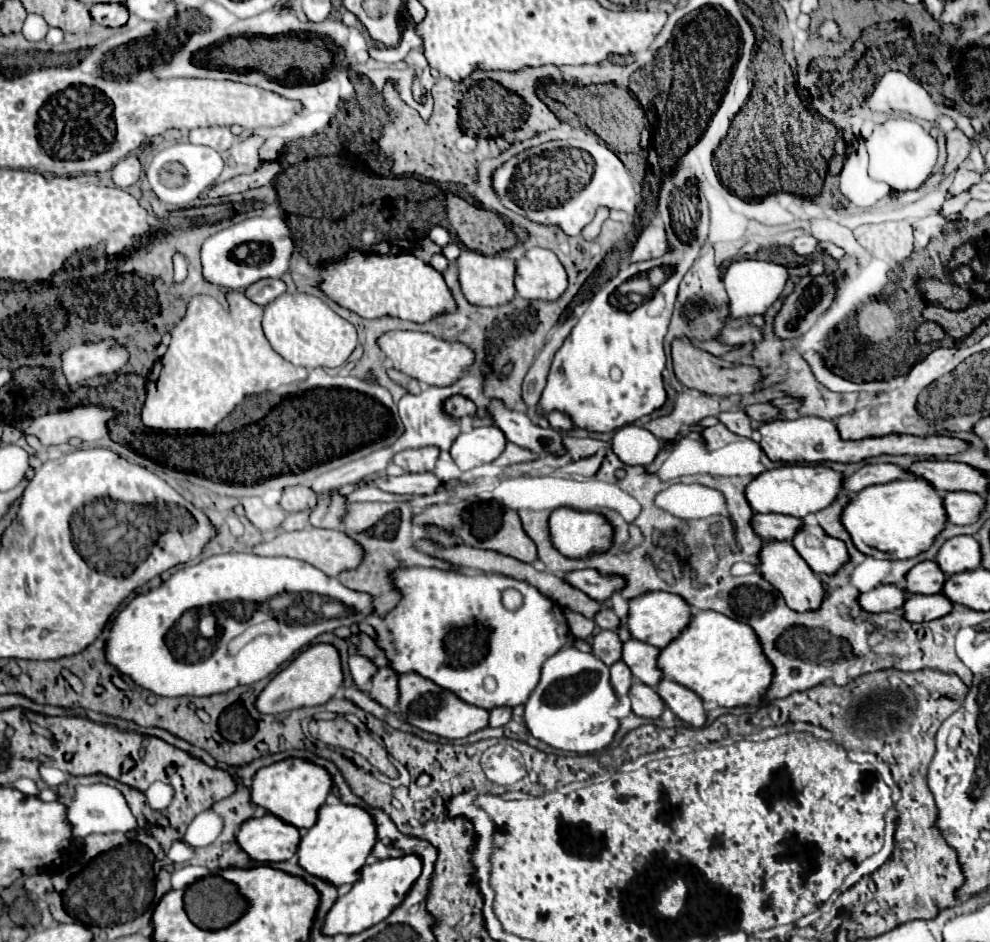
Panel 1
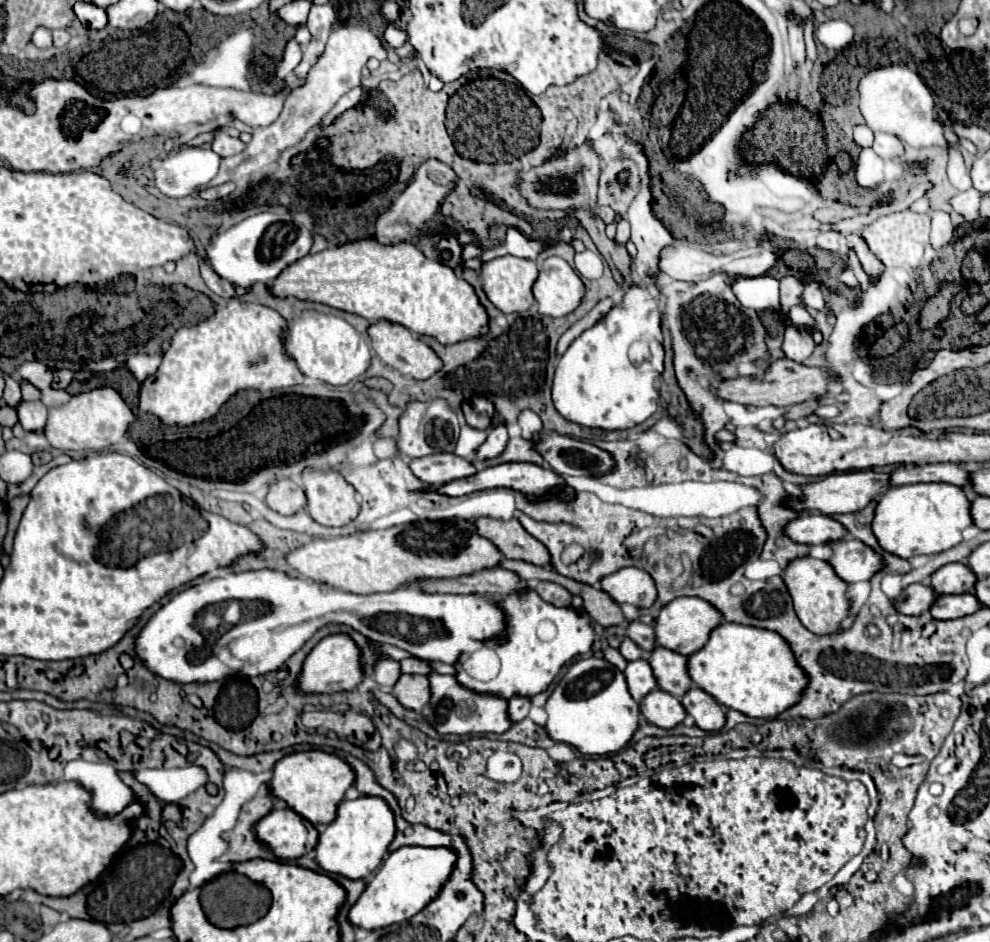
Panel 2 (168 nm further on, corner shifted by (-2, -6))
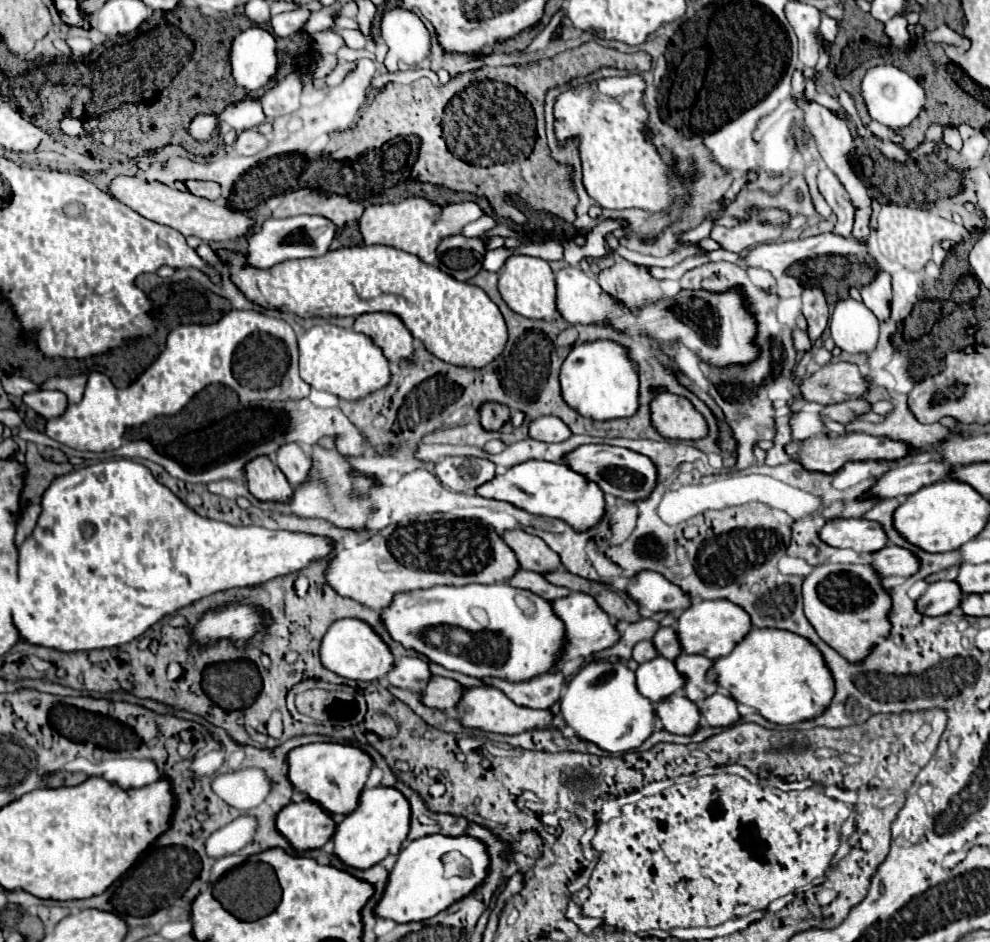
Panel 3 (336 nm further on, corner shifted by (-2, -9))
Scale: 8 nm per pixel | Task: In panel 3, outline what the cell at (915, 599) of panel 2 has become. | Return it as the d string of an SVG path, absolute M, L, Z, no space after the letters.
M934 582L926 588L926 592L916 600L916 610L924 616L942 616L958 608L958 600L962 600L962 590L954 582Z

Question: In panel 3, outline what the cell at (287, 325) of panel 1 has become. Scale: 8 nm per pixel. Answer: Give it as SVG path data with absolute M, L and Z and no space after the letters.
M318 324L298 338L300 376L312 388L326 390L344 400L358 400L390 382L388 360L370 338L334 324Z

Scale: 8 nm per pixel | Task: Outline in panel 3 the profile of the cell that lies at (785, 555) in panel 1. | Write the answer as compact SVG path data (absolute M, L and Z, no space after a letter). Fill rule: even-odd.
M820 564L802 582L804 614L818 636L850 662L860 662L866 652L882 642L890 632L888 612L890 596L880 586L880 578L868 564ZM826 580L826 600L822 598L822 584Z

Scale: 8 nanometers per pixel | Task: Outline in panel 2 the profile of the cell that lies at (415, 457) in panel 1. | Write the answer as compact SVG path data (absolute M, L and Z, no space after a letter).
M434 453L430 457L414 459L410 469L414 471L418 479L434 487L462 479L462 477L470 477L478 471L470 461L454 453Z

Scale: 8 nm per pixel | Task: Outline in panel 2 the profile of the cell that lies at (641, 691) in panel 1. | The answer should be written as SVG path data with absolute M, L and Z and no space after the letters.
M654 689L642 699L640 711L652 725L662 729L674 729L686 719L686 709L680 699L662 689Z

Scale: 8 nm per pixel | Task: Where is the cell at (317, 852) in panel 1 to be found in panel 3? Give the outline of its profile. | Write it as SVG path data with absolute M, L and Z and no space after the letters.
M370 788L360 794L358 806L350 812L338 826L332 836L334 854L348 868L368 870L382 862L388 854L398 854L400 844L406 840L410 828L410 804L394 788Z

